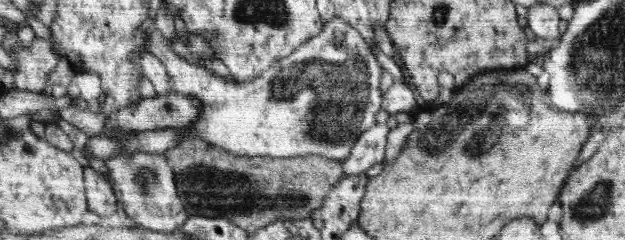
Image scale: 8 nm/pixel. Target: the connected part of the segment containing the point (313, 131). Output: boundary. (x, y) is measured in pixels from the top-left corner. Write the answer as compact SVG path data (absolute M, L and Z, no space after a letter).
M334 17L323 24L322 31L318 35L312 37L307 43L300 45L292 55L289 57L284 57L280 61L276 61L270 68L268 68L260 77L252 79L250 81L244 81L236 83L228 82L224 80L221 76L216 76L214 73L210 72L208 69L202 66L194 66L188 64L186 60L182 60L180 57L176 56L176 53L172 52L172 47L168 45L168 39L159 30L148 31L147 35L148 43L147 50L151 52L166 68L168 75L171 77L172 89L175 92L180 94L186 94L186 96L196 96L202 100L202 113L199 116L199 121L195 122L192 126L188 128L183 128L182 130L192 129L192 133L189 136L180 136L181 130L157 130L157 131L146 131L141 132L136 135L128 136L123 140L114 140L110 139L108 136L92 136L87 140L86 157L88 161L92 159L100 159L100 161L106 161L110 157L116 157L118 153L134 153L136 151L141 151L142 153L165 153L167 149L176 147L178 143L185 137L196 137L206 140L206 145L216 146L216 148L222 148L222 150L228 150L232 154L237 156L266 156L271 158L293 158L298 156L307 156L308 154L317 155L319 157L330 158L330 160L340 160L341 162L346 160L347 157L351 154L351 149L355 144L355 141L358 139L358 136L361 133L364 133L367 129L370 129L376 124L376 115L381 109L382 103L382 90L381 90L381 81L382 73L384 73L384 68L380 66L380 63L376 60L376 56L371 51L369 43L364 40L364 37L360 36L360 32L350 24Z

